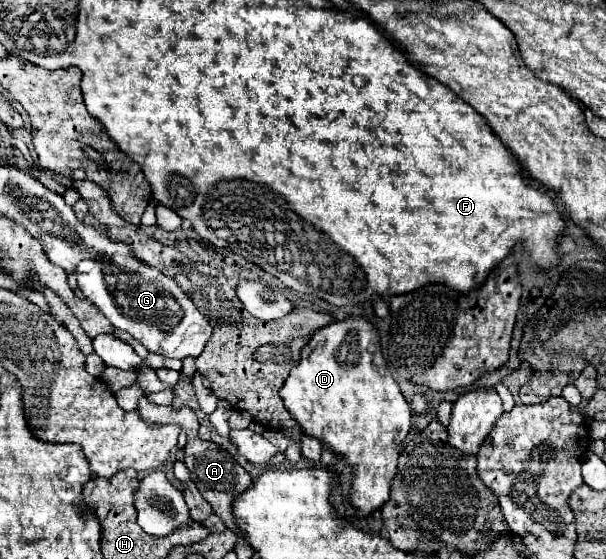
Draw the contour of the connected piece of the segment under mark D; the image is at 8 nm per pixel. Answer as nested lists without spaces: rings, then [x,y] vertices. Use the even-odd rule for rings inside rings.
[[[347,315],[343,321],[331,321],[331,325],[317,329],[309,343],[301,349],[299,365],[291,369],[279,395],[285,401],[287,411],[303,427],[303,433],[319,439],[355,465],[355,477],[351,479],[351,501],[359,515],[369,515],[365,511],[379,509],[389,499],[389,483],[397,473],[401,441],[411,427],[411,409],[383,359],[379,331],[375,325],[367,317]]]

